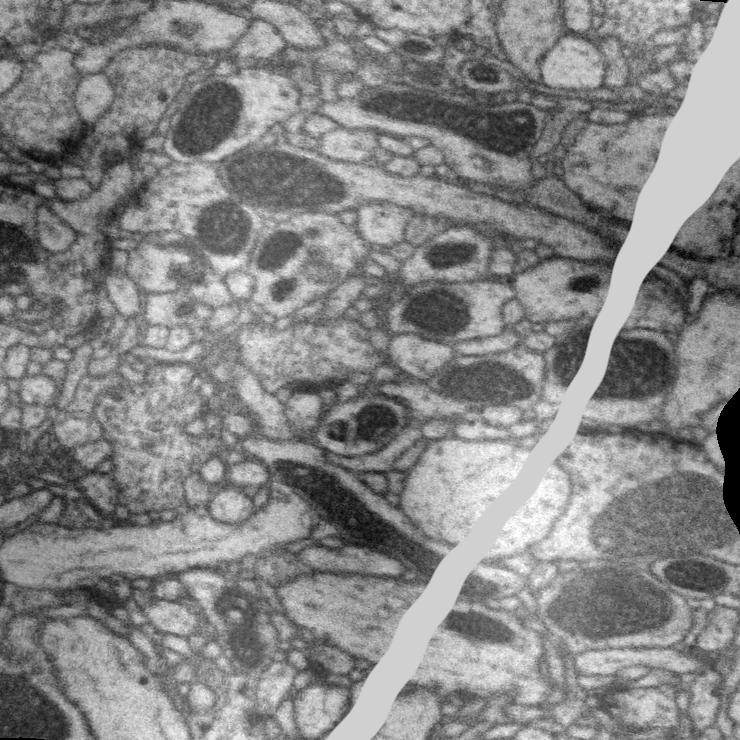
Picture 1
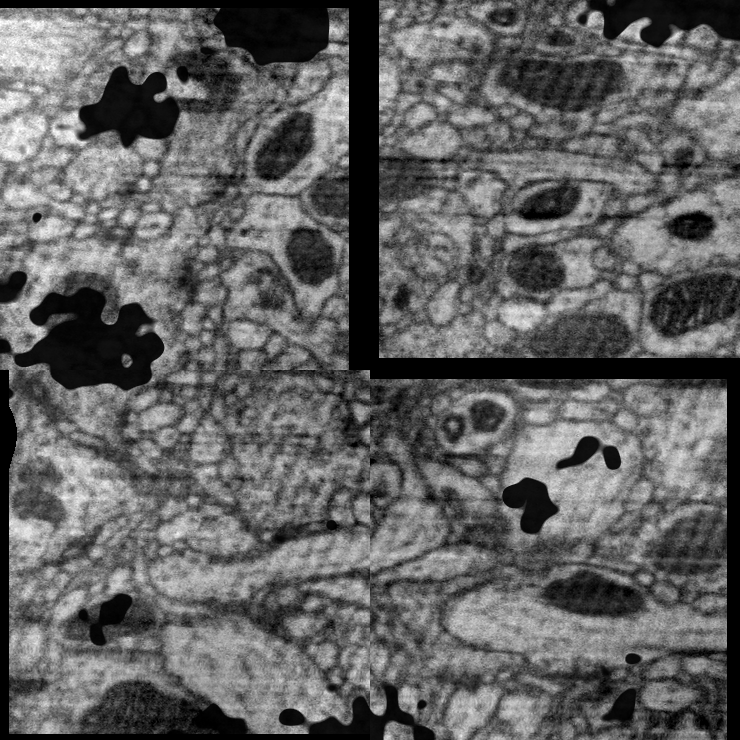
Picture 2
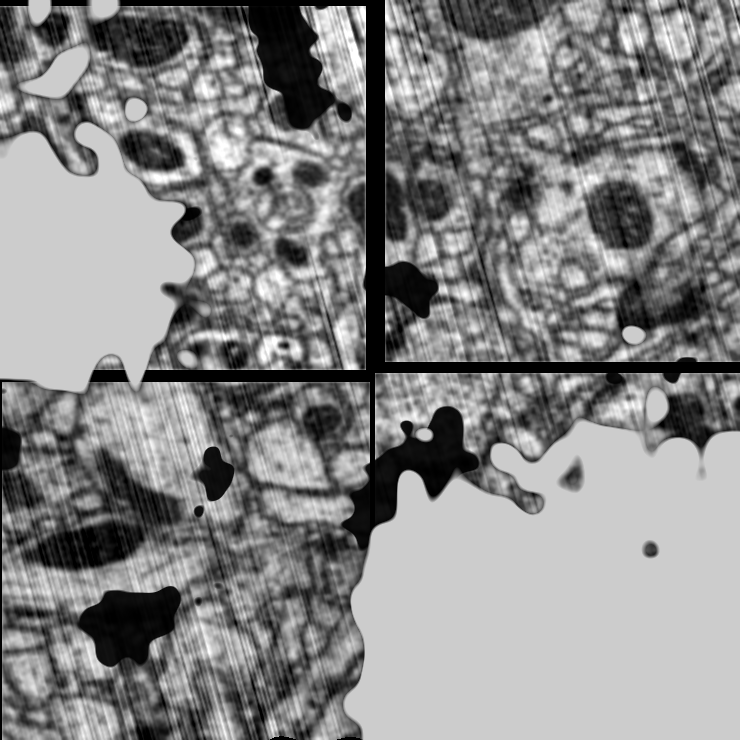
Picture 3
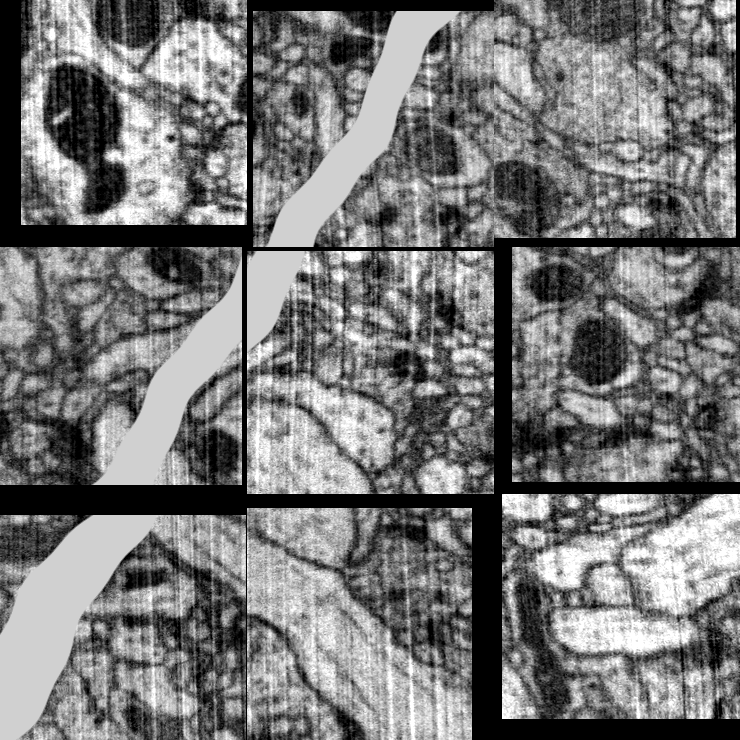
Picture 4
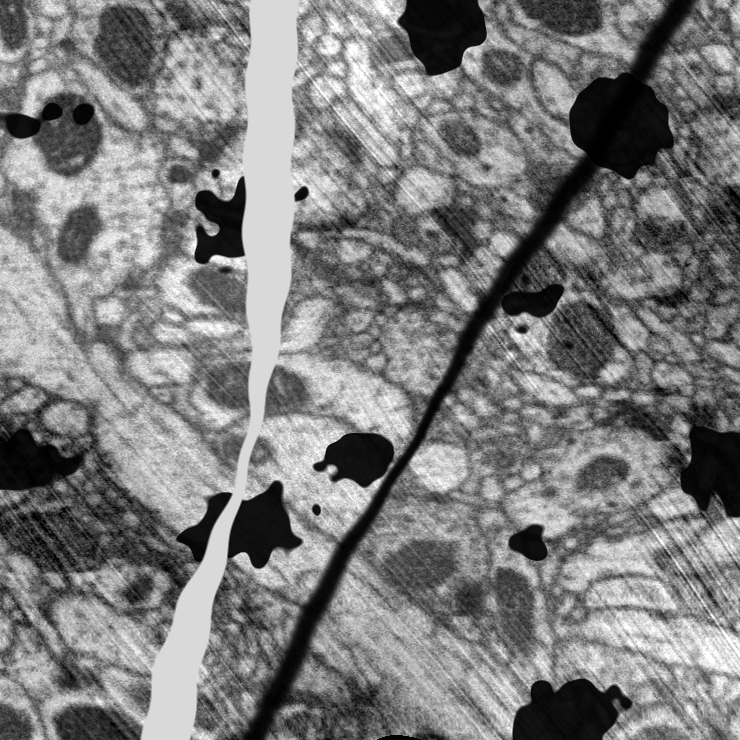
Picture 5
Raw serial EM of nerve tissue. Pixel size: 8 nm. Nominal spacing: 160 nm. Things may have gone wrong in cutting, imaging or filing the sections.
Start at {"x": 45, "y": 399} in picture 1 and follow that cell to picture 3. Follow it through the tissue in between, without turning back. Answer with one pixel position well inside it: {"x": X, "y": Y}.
{"x": 590, "y": 341}

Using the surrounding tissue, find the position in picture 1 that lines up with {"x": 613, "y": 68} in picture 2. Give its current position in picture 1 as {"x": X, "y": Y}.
{"x": 529, "y": 111}

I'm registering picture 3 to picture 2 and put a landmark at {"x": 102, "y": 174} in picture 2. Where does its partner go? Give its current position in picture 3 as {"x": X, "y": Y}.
{"x": 595, "y": 85}

